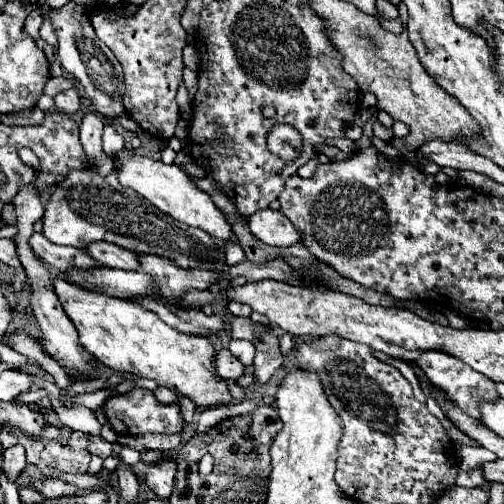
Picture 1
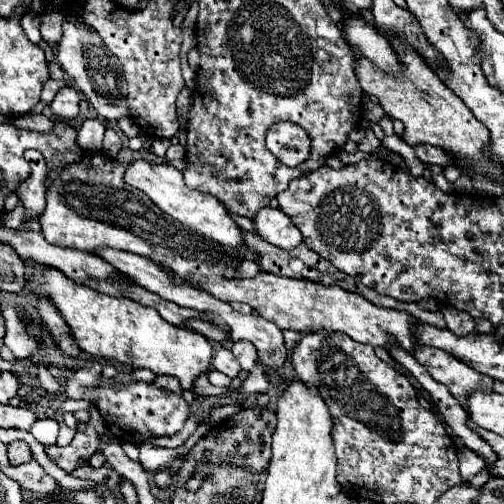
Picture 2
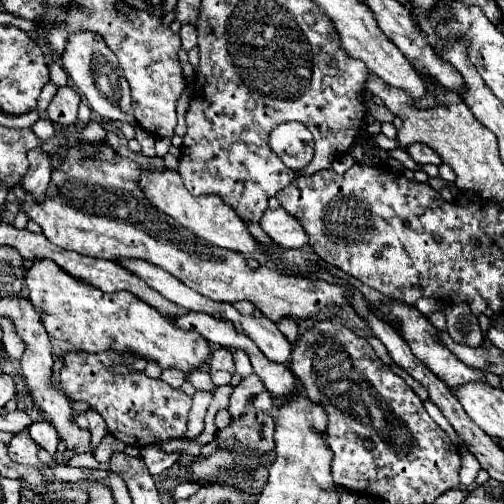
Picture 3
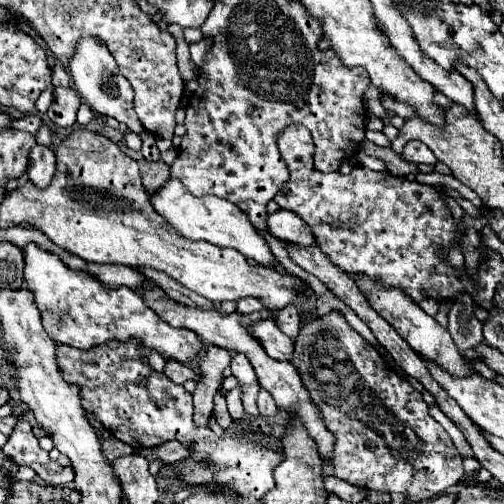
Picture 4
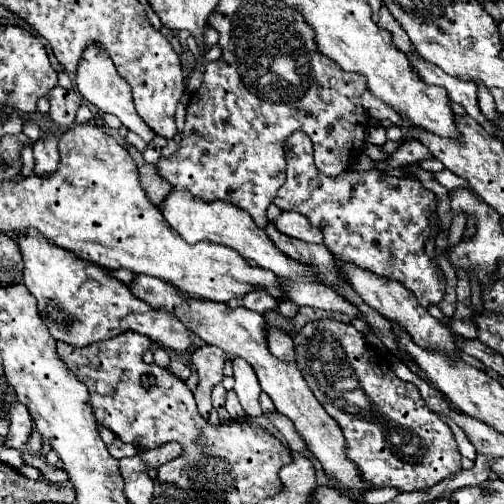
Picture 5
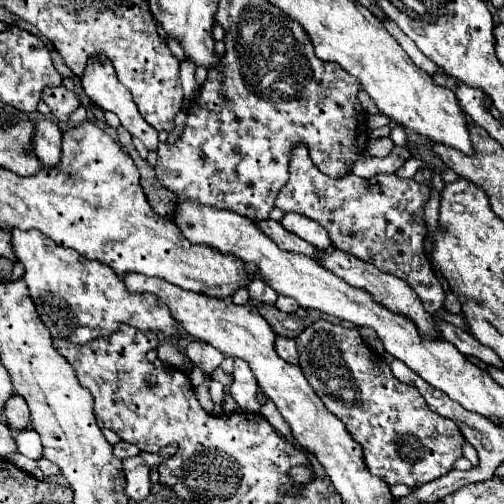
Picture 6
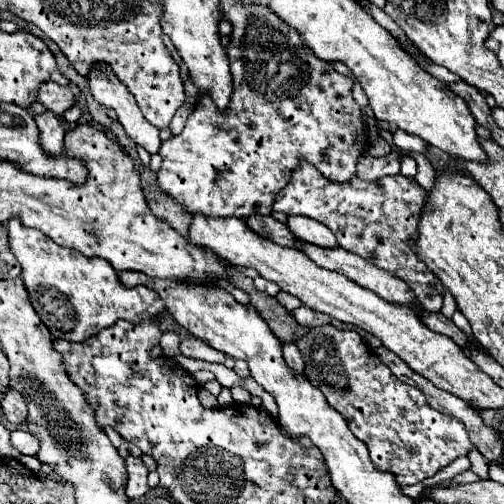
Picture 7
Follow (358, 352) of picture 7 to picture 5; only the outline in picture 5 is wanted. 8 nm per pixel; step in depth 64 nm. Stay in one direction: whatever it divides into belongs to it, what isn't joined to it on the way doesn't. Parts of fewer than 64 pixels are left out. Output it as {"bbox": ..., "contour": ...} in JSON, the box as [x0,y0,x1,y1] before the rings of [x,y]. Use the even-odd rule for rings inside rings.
{"bbox":[294,318,462,492],"contour":[[[332,318],[310,322],[294,334],[294,344],[296,364],[304,380],[328,416],[332,416],[340,426],[346,438],[346,458],[354,462],[364,482],[372,484],[374,488],[390,486],[398,492],[426,492],[462,470],[462,456],[456,448],[456,442],[452,440],[450,428],[424,404],[418,388],[412,382],[398,380],[390,364],[384,364],[384,360],[366,344],[364,336],[352,324]]]}

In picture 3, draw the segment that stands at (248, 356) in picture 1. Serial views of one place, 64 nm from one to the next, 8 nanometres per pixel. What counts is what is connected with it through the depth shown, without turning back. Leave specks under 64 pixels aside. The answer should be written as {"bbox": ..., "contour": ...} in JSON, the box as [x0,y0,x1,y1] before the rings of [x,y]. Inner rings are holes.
{"bbox":[232,348,252,378],"contour":[[[234,348],[232,354],[234,354],[234,362],[236,362],[236,374],[240,374],[242,378],[250,376],[252,374],[252,364],[250,364],[250,358],[248,358],[246,350]]]}

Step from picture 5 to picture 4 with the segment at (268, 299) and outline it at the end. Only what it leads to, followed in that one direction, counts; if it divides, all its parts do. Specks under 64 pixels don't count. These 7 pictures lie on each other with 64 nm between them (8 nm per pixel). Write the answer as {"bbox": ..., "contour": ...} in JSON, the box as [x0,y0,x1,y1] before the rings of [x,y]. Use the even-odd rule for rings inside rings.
{"bbox":[236,298,264,314],"contour":[[[242,298],[236,302],[236,310],[240,314],[252,314],[252,312],[262,312],[264,306],[260,306],[260,302],[256,298]]]}

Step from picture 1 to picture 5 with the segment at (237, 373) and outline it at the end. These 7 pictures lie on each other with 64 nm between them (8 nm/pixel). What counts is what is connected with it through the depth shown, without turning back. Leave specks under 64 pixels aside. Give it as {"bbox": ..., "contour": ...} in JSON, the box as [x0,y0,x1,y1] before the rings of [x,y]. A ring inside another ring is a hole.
{"bbox":[192,346,230,420],"contour":[[[202,346],[198,348],[194,354],[192,354],[192,364],[198,372],[198,388],[194,390],[194,400],[198,404],[198,412],[204,420],[208,420],[208,414],[212,410],[212,400],[210,400],[210,394],[212,394],[212,388],[216,384],[222,382],[224,378],[224,364],[230,356],[216,348],[216,346]]]}

